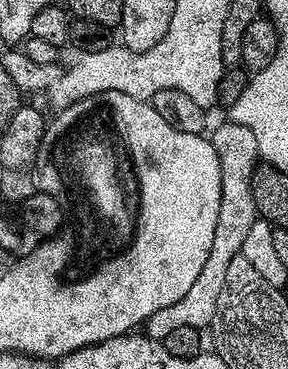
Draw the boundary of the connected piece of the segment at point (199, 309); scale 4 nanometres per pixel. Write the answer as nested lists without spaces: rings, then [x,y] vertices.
[[[220,124],[210,132],[214,150],[218,154],[218,166],[222,170],[222,202],[218,206],[218,226],[214,226],[214,246],[210,246],[210,255],[202,265],[202,274],[198,274],[190,286],[190,290],[174,306],[166,306],[158,310],[158,314],[150,314],[146,321],[146,334],[151,340],[164,341],[170,330],[178,330],[182,326],[194,326],[201,330],[211,325],[218,298],[222,298],[222,286],[226,286],[226,270],[230,262],[240,255],[242,241],[250,226],[258,218],[252,193],[252,179],[260,160],[262,141],[244,124]]]

